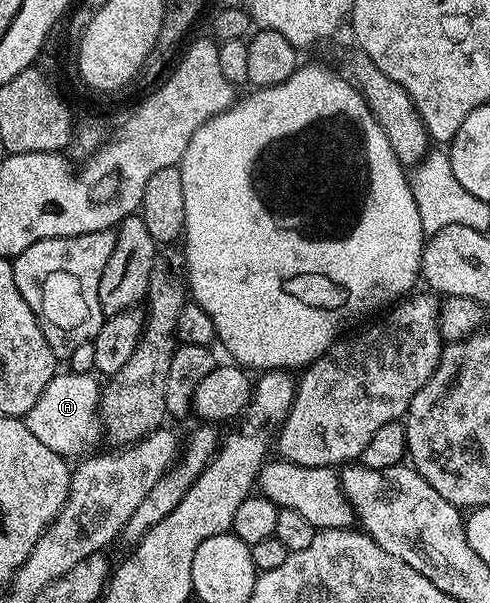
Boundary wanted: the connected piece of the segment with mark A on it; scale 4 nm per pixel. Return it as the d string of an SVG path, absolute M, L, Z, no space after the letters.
M59 371L52 382L44 386L44 394L36 398L36 404L26 412L28 430L32 430L48 450L56 450L67 458L82 458L98 439L103 439L104 425L98 415L100 384L94 378L84 372Z

